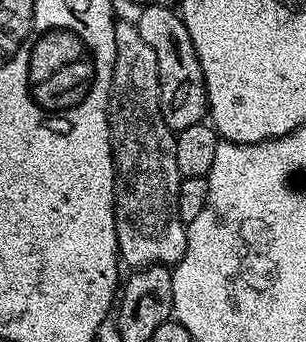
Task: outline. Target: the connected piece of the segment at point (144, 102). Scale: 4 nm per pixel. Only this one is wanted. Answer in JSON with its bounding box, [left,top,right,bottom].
[109,21,187,268]

